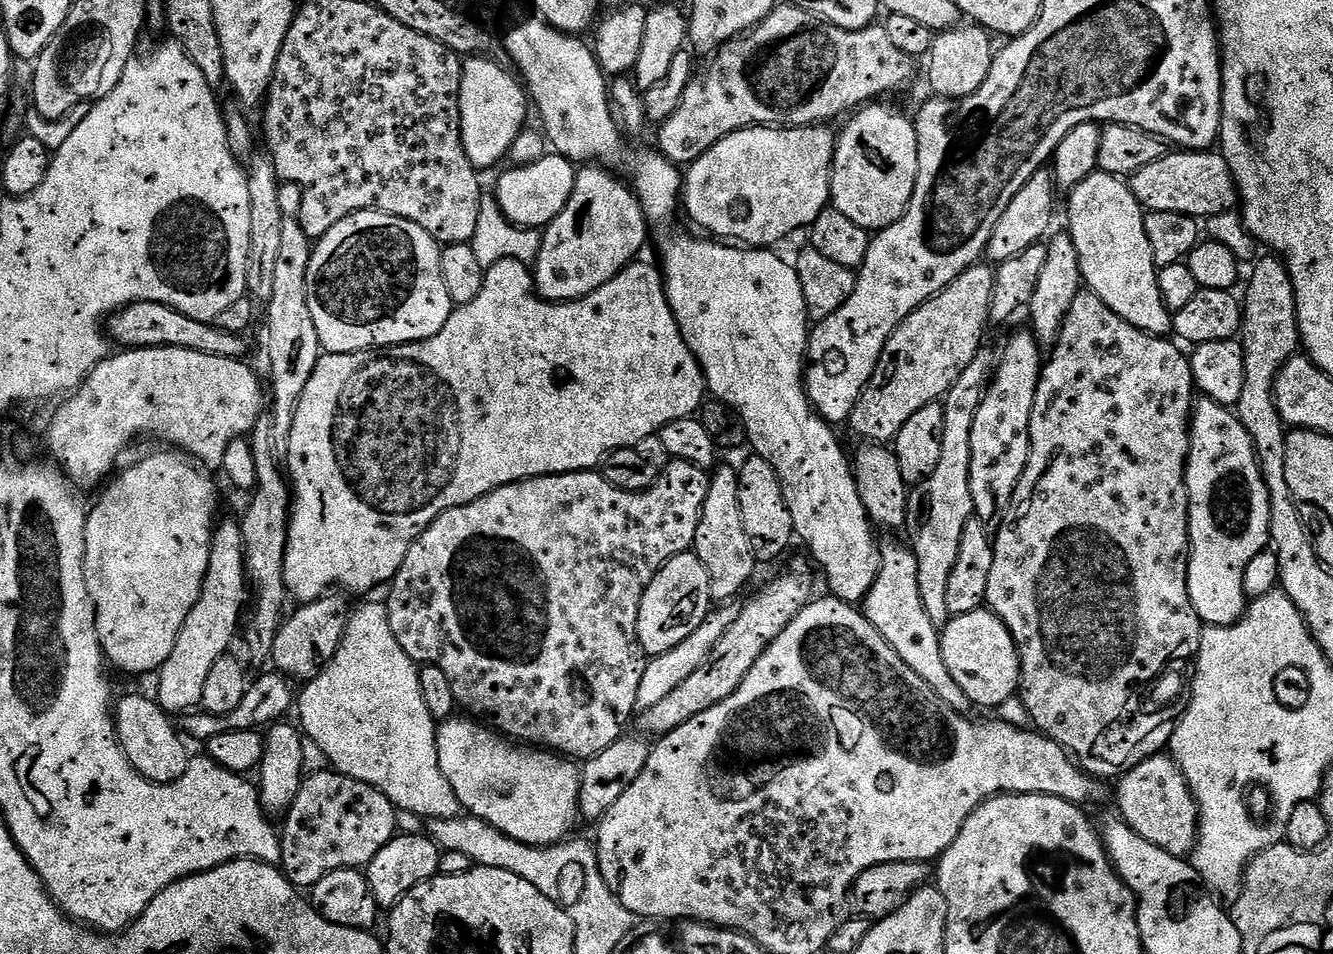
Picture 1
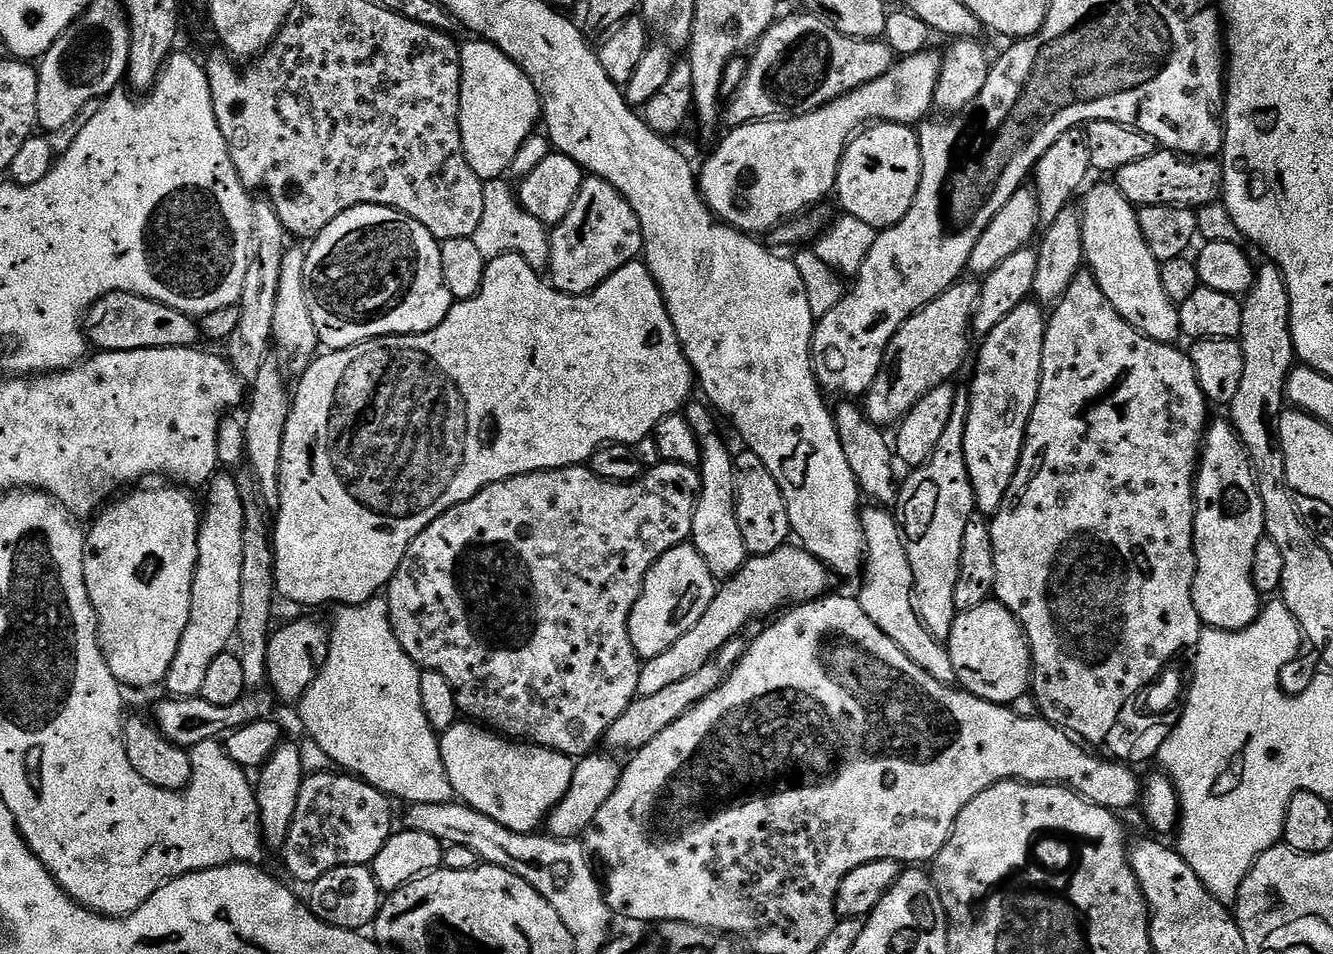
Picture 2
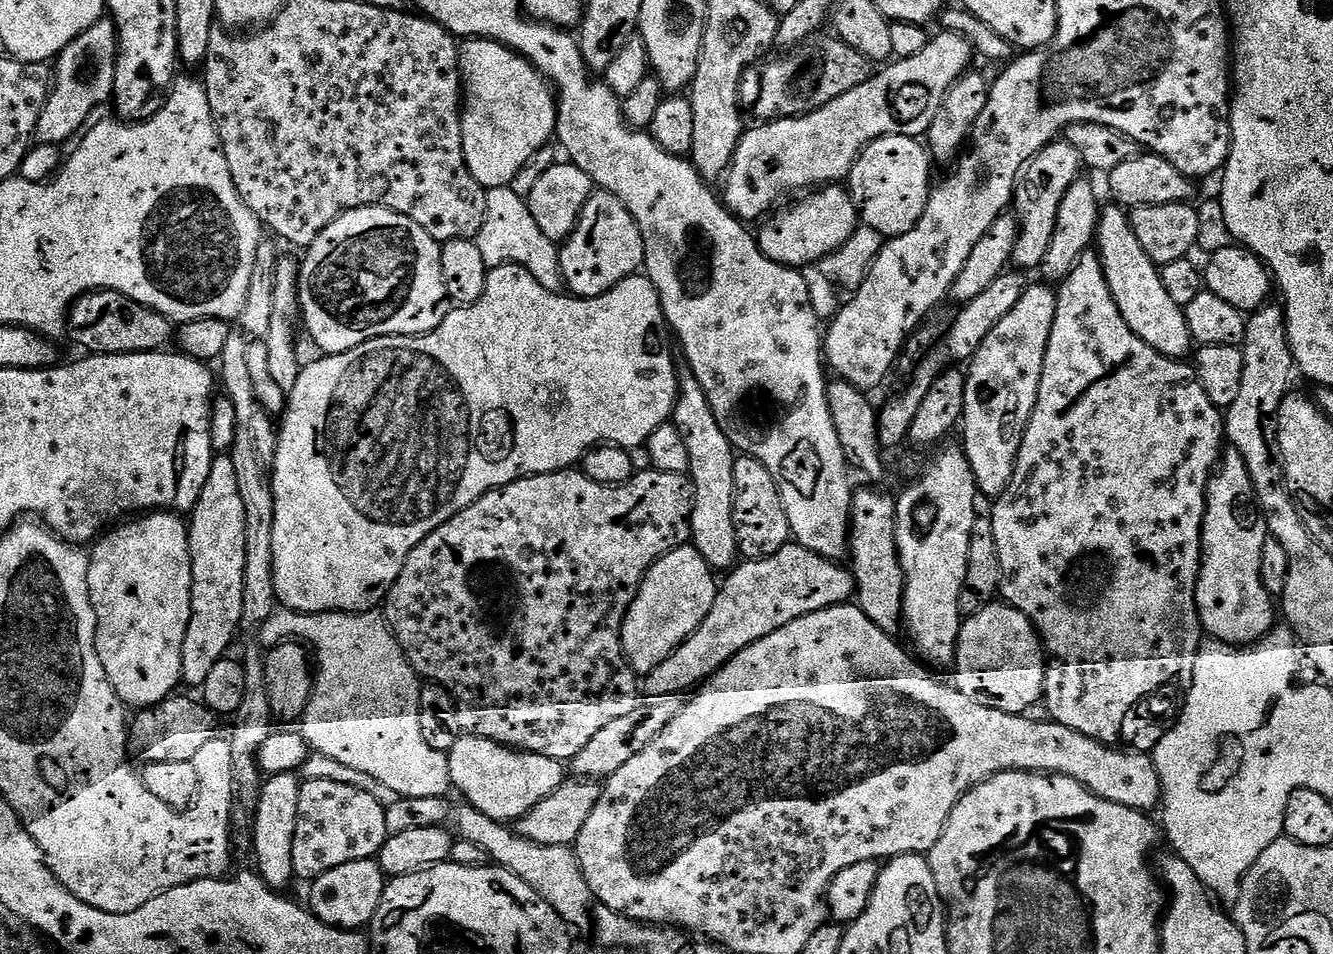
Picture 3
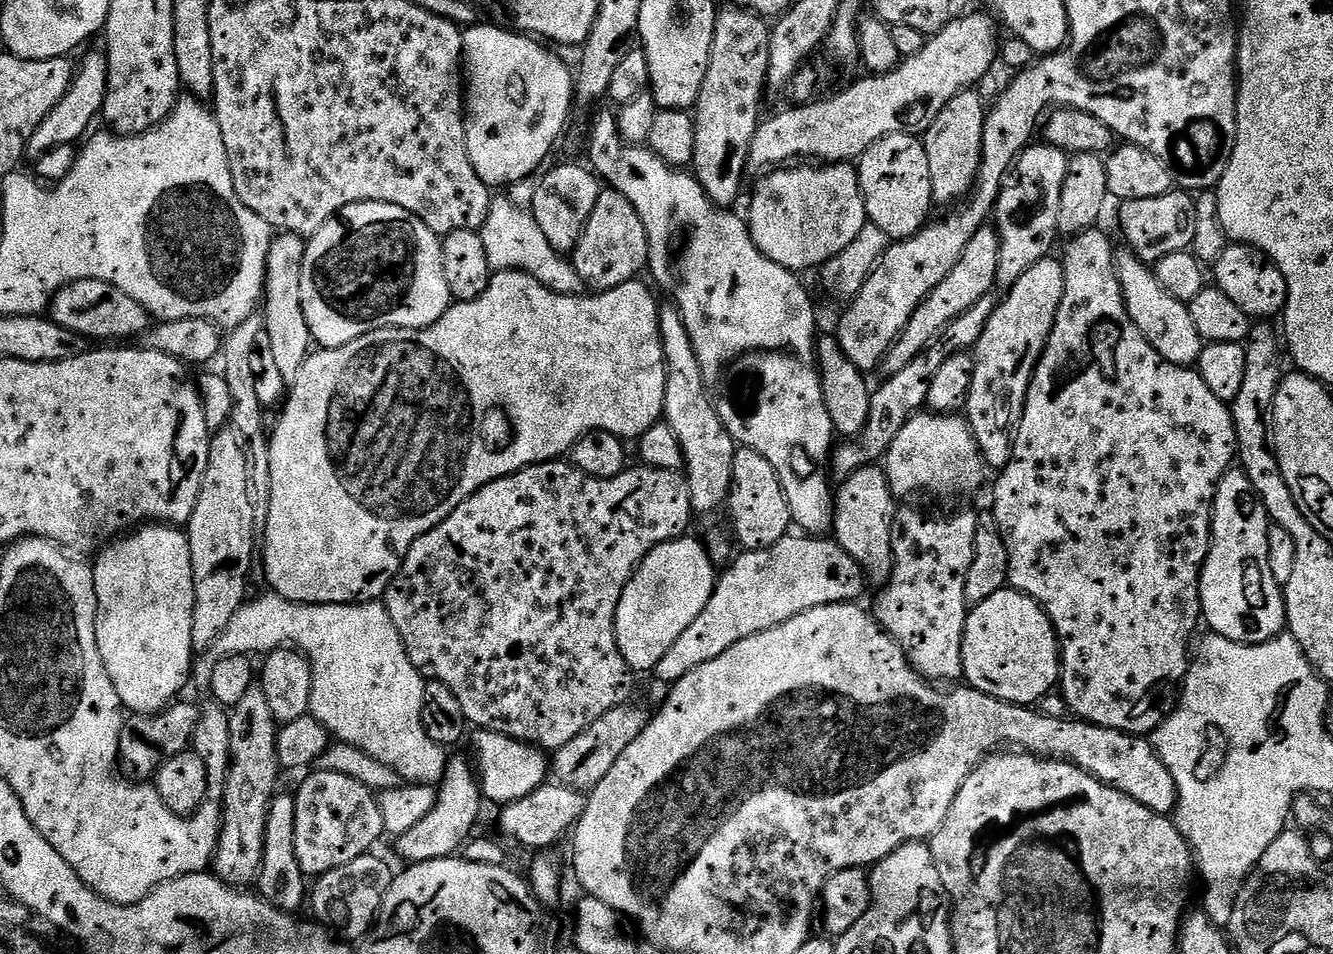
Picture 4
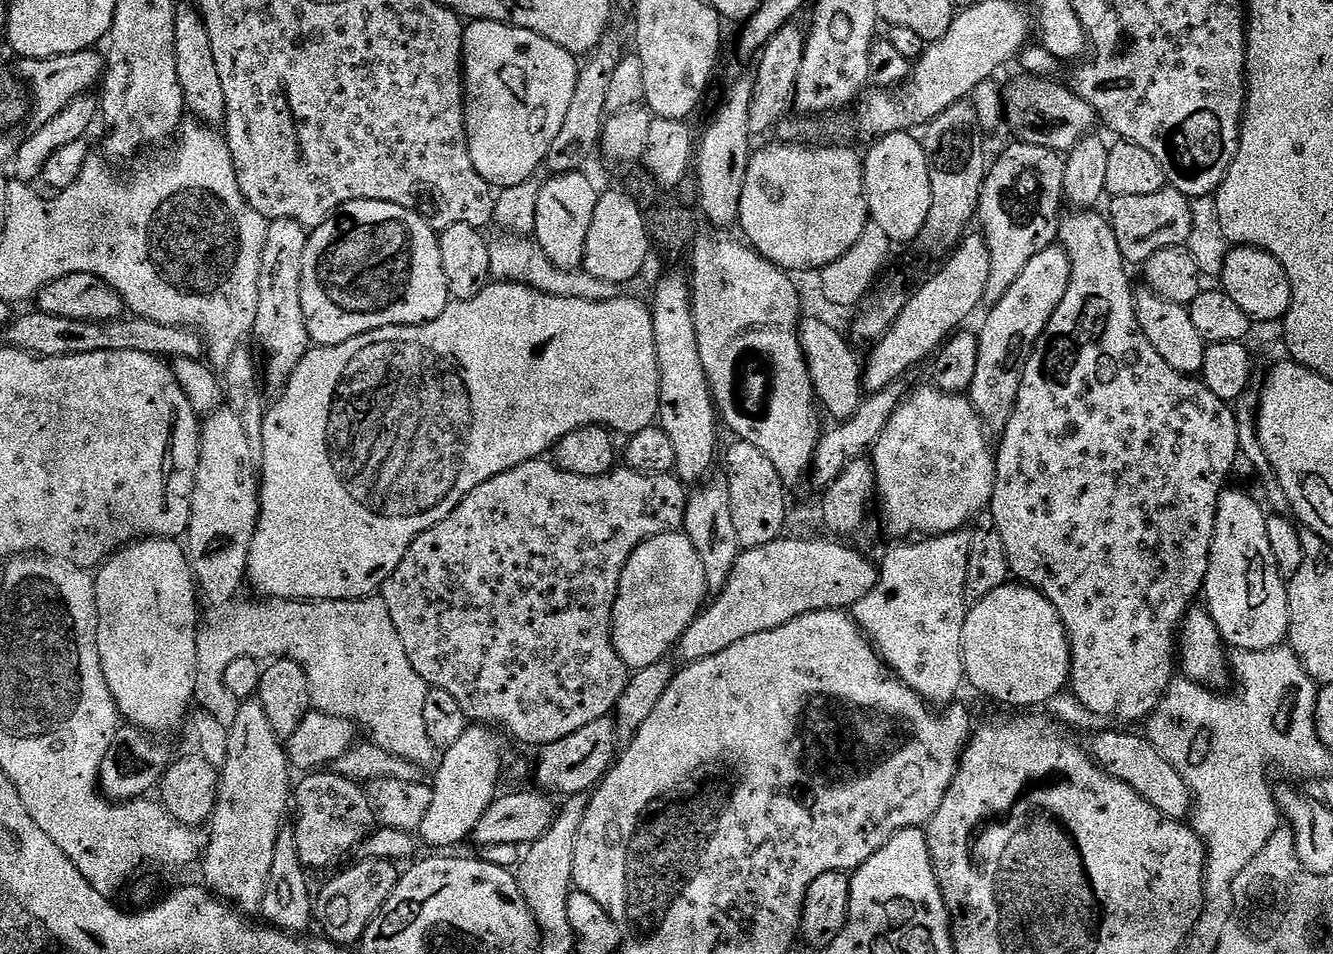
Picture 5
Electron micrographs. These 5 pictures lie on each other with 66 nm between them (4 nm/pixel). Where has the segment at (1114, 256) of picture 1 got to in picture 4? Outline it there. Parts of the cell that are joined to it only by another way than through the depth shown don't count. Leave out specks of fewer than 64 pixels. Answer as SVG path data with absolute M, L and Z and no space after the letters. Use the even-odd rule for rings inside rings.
M1127 250L1117 251L1116 254L1116 277L1120 283L1118 289L1122 303L1128 311L1128 318L1133 329L1137 328L1139 335L1143 339L1150 342L1150 346L1154 346L1154 350L1158 350L1158 354L1163 360L1169 360L1171 364L1179 364L1181 366L1192 366L1199 361L1200 349L1202 341L1200 335L1194 330L1194 322L1190 318L1190 310L1187 303L1182 300L1176 300L1169 292L1156 281L1156 273L1149 265L1143 264L1133 252Z

